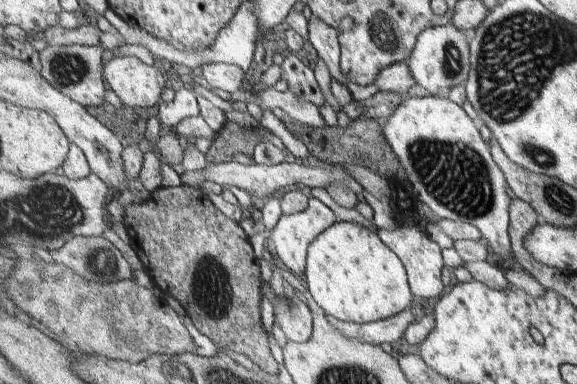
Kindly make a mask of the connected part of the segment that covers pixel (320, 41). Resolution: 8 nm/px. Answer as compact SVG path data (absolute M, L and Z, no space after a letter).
M311 17L308 21L309 39L317 51L317 55L330 67L332 77L338 81L348 81L348 77L342 73L341 43L339 31L326 25L322 19Z

